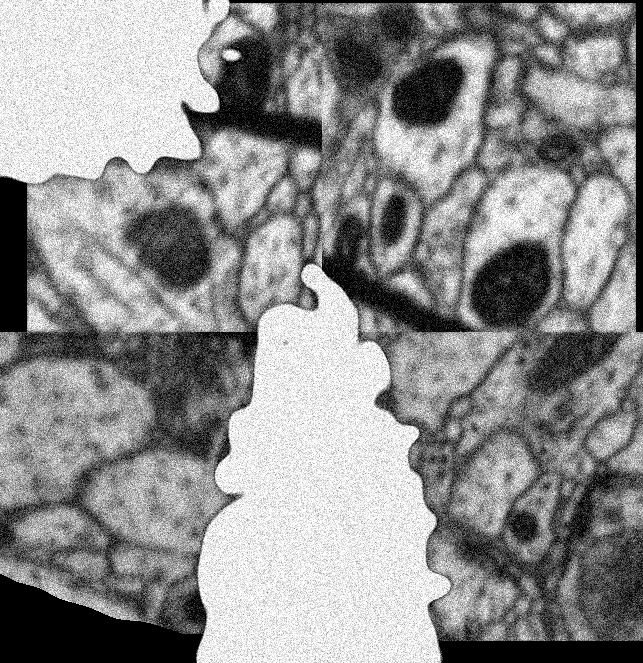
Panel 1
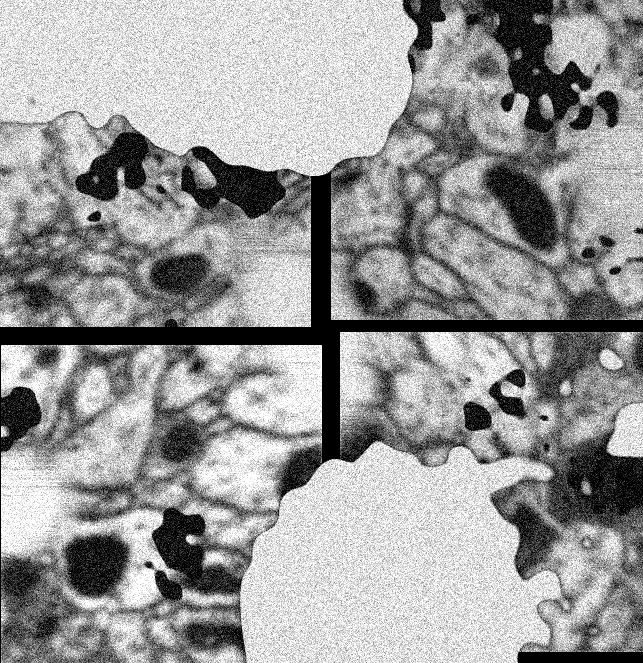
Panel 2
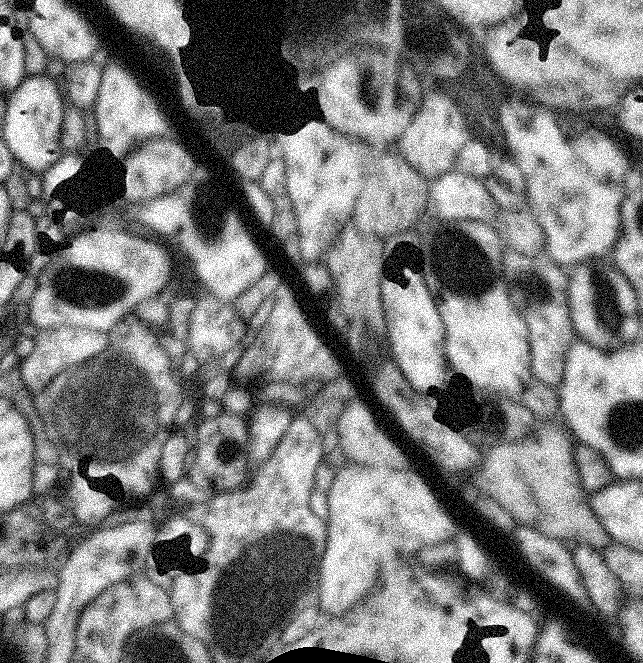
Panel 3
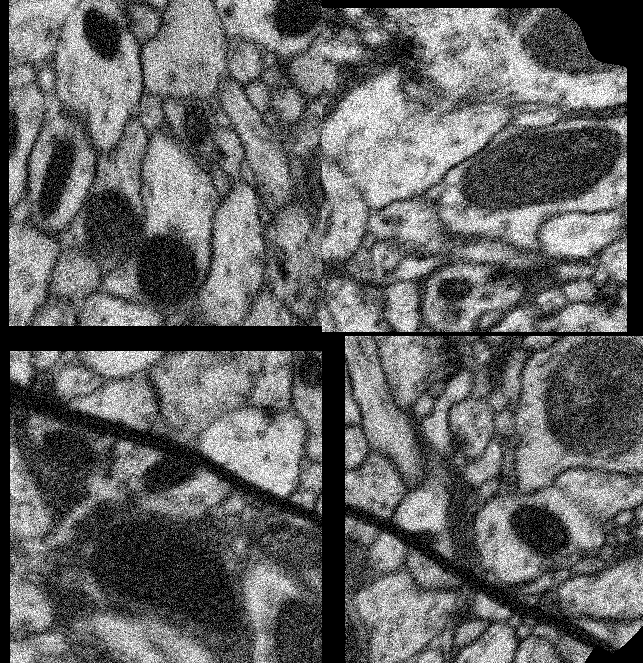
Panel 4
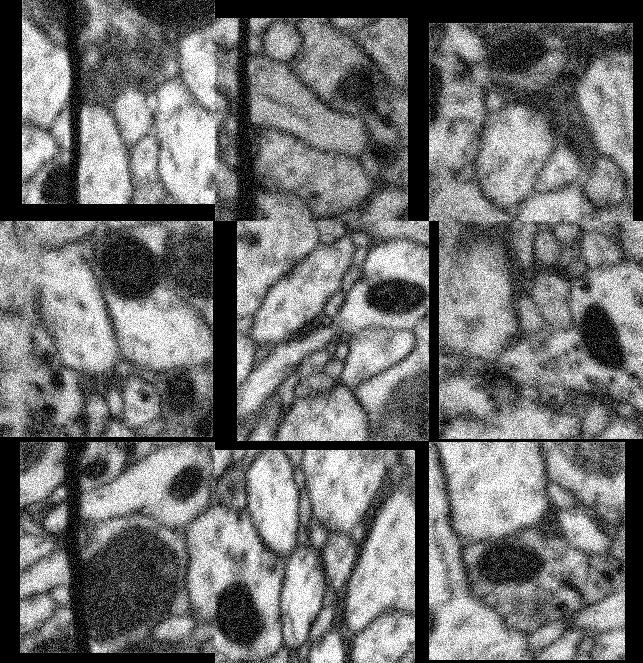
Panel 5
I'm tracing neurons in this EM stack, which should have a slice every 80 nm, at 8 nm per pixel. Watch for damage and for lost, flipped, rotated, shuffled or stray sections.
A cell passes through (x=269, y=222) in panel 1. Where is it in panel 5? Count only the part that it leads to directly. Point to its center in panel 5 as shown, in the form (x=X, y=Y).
(x=344, y=454)

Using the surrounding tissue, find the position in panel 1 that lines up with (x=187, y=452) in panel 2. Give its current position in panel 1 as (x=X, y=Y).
(x=547, y=160)

